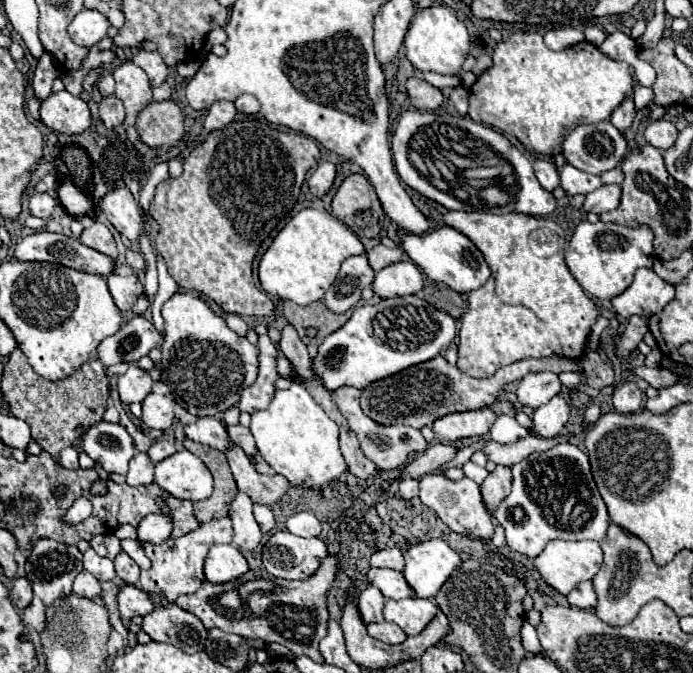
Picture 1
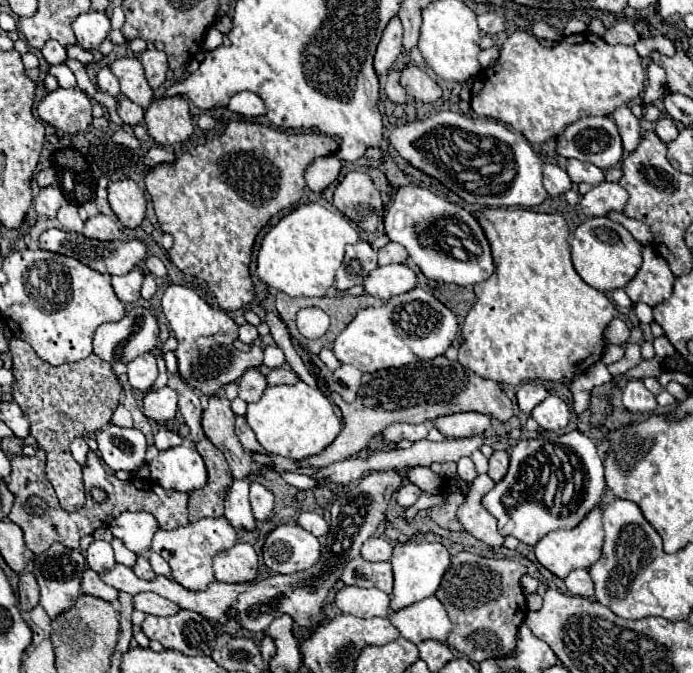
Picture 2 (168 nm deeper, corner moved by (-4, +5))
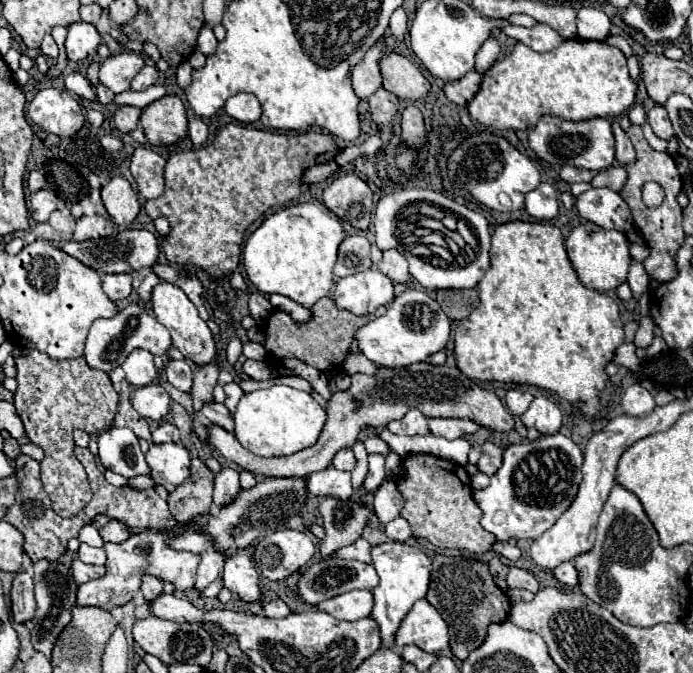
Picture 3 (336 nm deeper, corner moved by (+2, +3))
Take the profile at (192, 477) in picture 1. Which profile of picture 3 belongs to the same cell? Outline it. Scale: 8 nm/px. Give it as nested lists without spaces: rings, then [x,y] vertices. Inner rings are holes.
[[[152,443],[148,453],[148,465],[152,467],[152,479],[162,487],[178,487],[188,479],[190,455],[180,443]]]

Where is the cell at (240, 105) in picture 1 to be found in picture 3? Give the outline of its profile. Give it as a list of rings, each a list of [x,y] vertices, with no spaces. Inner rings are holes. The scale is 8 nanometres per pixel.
[[[236,93],[232,95],[226,105],[226,113],[242,123],[254,123],[260,119],[260,103],[252,93]]]

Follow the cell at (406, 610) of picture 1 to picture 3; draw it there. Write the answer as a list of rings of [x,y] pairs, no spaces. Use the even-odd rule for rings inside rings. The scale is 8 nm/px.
[[[420,599],[404,617],[396,633],[396,645],[416,645],[426,653],[438,653],[448,647],[448,625],[426,599]]]

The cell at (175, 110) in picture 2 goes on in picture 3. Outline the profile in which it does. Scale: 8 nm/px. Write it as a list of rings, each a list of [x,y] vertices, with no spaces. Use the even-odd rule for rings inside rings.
[[[164,95],[144,107],[140,123],[150,145],[172,145],[188,135],[186,109],[176,95]]]

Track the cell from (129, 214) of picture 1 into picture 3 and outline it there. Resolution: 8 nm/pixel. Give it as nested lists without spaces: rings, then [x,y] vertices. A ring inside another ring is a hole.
[[[112,177],[102,187],[102,203],[116,225],[130,225],[140,212],[138,193],[124,177]]]

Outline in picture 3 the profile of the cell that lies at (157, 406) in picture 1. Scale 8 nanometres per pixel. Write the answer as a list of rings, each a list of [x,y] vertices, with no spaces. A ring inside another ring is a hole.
[[[150,383],[144,387],[138,387],[132,397],[132,407],[146,419],[160,421],[170,411],[170,395],[166,389],[158,383]]]

